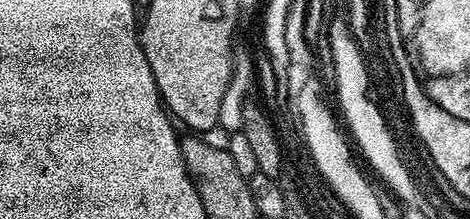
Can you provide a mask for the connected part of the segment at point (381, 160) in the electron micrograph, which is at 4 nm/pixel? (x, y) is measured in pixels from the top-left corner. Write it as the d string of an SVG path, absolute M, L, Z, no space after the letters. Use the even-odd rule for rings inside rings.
M336 29L335 32L327 31L328 44L331 49L332 64L335 67L334 90L337 91L336 101L340 104L341 113L345 116L345 121L348 125L353 126L353 134L351 138L357 143L361 153L368 161L369 165L375 169L381 179L390 187L391 192L403 198L406 193L405 189L409 188L409 182L413 179L413 174L409 172L403 161L400 159L400 149L392 149L390 137L384 131L382 119L376 113L376 109L366 101L364 95L364 69L360 63L358 47L349 43L349 35L345 41L338 41L340 32Z

